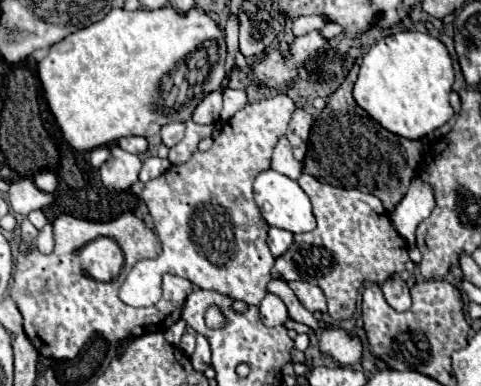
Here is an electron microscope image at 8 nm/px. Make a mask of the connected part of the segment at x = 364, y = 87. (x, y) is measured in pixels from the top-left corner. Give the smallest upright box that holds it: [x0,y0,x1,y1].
[353,31,453,139]

